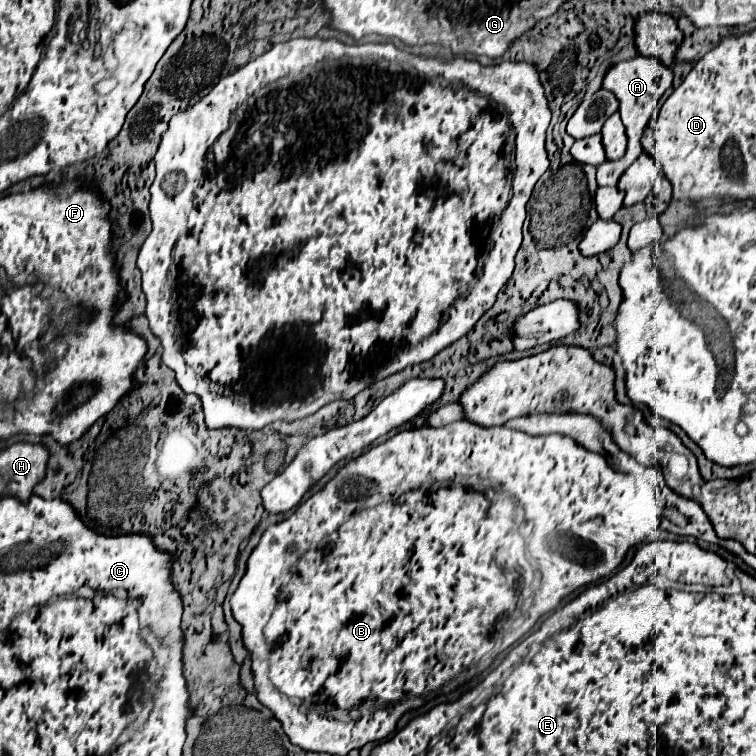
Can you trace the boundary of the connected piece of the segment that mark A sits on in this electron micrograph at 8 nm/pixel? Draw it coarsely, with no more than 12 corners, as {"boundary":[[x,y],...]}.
{"boundary":[[634,56],[602,82],[618,98],[628,136],[620,160],[598,166],[598,186],[616,186],[642,154],[640,138],[672,68]]}

